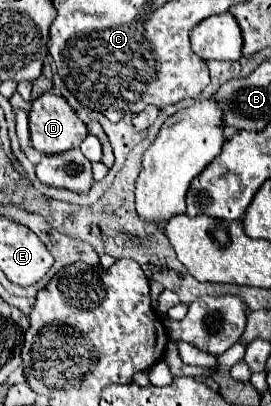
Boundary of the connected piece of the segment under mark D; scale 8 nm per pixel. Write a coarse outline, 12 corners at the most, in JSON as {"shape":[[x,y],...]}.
{"shape":[[66,98],[32,102],[32,146],[42,154],[78,148],[88,134]]}

